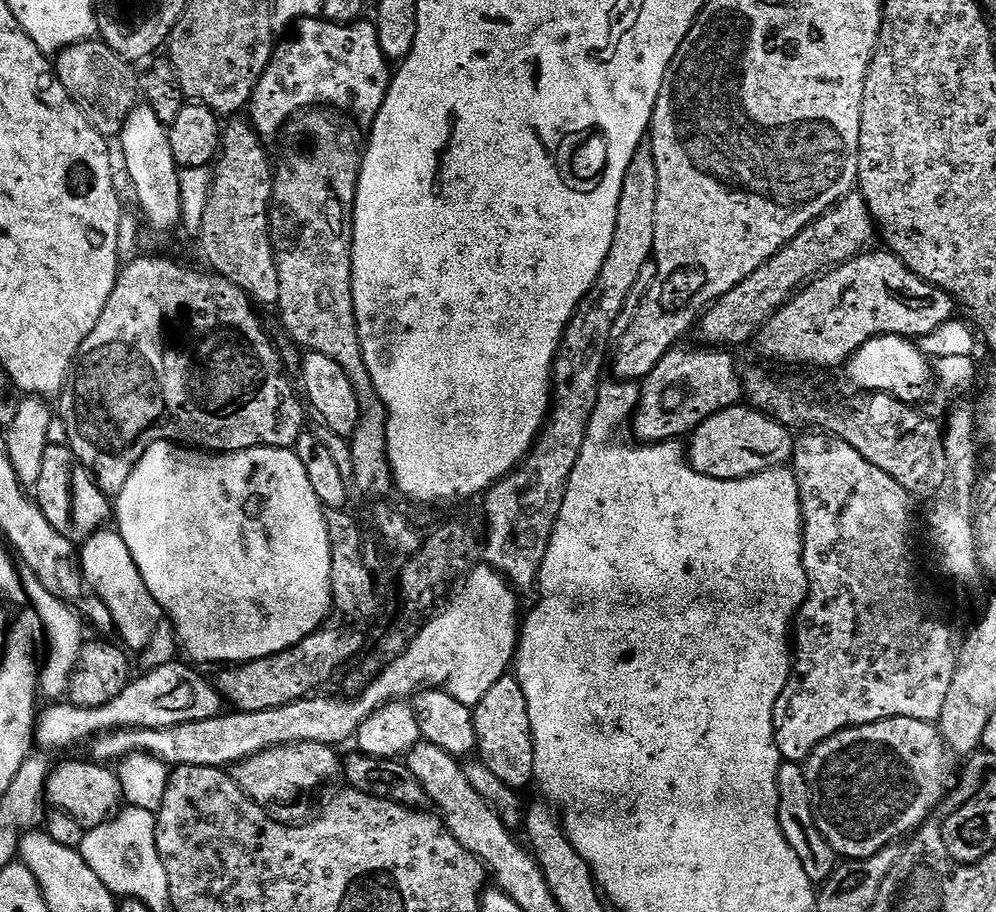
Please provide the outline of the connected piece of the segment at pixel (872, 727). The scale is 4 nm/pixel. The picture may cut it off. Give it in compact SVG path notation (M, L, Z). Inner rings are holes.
M886 718L857 728L844 728L817 746L803 765L804 777L812 796L812 813L818 830L822 830L837 857L870 858L878 850L897 843L899 836L914 831L932 811L933 815L946 796L944 752L946 745L939 727L931 720L918 718Z

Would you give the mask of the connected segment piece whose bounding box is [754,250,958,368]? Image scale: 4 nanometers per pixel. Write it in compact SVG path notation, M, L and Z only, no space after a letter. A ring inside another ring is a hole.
M887 250L865 251L853 260L838 264L811 284L804 285L791 296L754 337L754 345L764 356L772 360L785 360L788 364L809 364L812 368L836 368L847 365L861 346L879 336L919 338L938 330L953 319L958 305L950 294L938 286L918 278L900 259Z

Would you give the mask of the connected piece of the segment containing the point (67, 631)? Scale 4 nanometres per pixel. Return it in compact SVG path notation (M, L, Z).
M19 565L19 578L30 608L36 611L40 619L38 624L38 692L41 697L49 696L47 699L52 702L59 701L68 691L68 678L76 659L80 653L80 647L86 643L86 636L80 633L80 620L71 612L69 605L60 600L39 581L38 576L30 566Z

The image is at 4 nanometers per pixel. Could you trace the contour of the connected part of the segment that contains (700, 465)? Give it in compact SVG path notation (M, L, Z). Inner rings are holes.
M751 406L724 408L691 433L686 444L688 463L698 474L719 480L741 480L771 468L782 468L792 459L794 436L788 432L789 425L779 424Z

